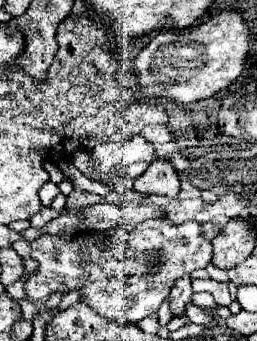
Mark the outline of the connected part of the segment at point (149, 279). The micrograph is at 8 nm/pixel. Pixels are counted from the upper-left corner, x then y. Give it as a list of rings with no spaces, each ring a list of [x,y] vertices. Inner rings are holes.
[[[160,218],[148,220],[136,228],[118,226],[106,232],[90,230],[72,238],[44,234],[36,242],[32,242],[32,258],[40,264],[40,268],[38,274],[30,276],[26,282],[26,292],[30,298],[42,300],[56,290],[80,288],[82,300],[86,300],[88,306],[100,312],[100,316],[110,318],[116,324],[136,324],[160,308],[160,304],[164,302],[164,298],[168,298],[168,292],[178,278],[188,276],[192,270],[206,268],[206,264],[212,260],[212,244],[202,234],[202,224],[192,220],[184,224],[172,224],[168,218]]]

